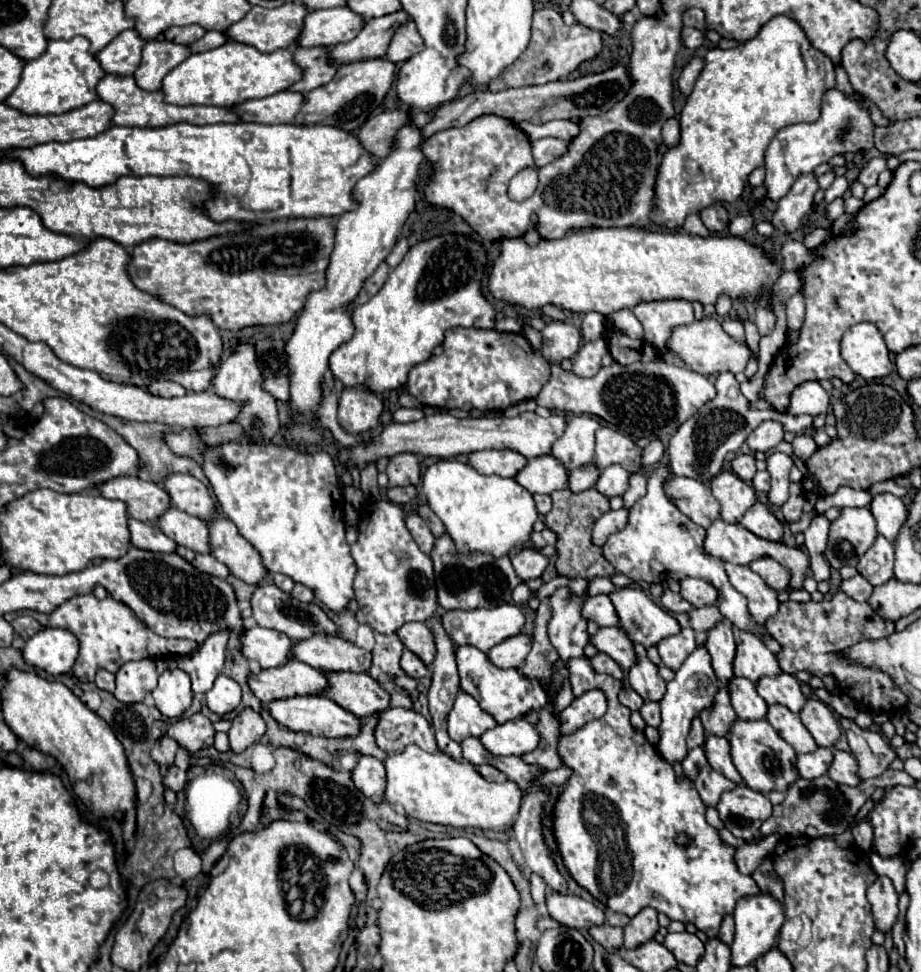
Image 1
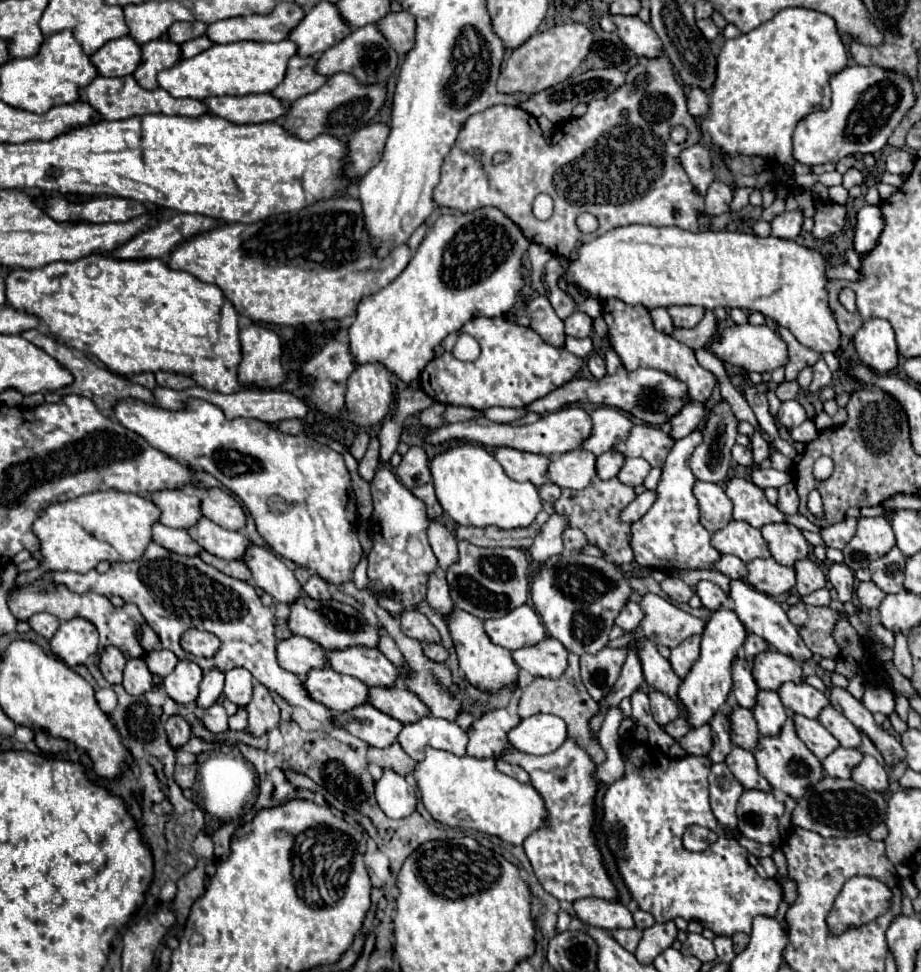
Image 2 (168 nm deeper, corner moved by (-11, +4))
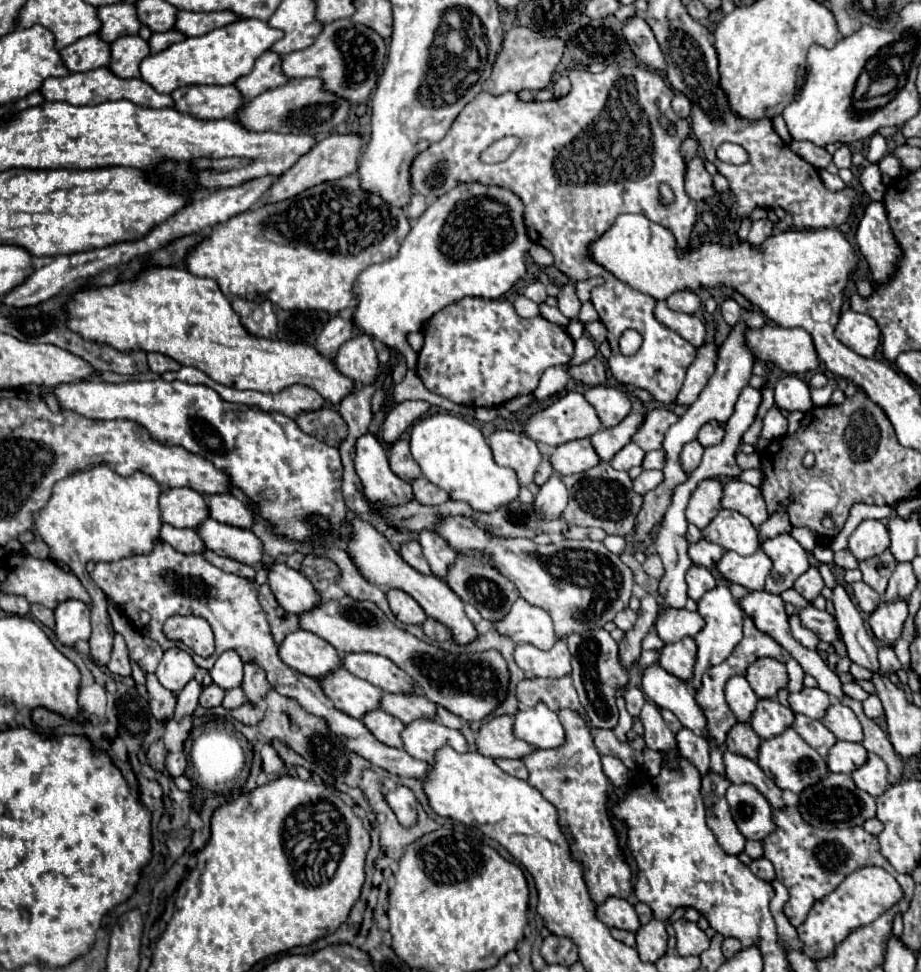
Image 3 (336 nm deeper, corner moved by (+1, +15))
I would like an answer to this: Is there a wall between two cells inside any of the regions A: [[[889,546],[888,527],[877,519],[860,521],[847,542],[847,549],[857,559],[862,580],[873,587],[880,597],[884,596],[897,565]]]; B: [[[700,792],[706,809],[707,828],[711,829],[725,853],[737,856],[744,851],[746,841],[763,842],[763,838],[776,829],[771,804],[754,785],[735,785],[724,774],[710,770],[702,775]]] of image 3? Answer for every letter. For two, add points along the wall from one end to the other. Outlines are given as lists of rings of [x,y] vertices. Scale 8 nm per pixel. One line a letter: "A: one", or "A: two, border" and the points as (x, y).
A: two, border (888, 548), (885, 548), (879, 554), (874, 554), (858, 562)
B: two, border (731, 784), (726, 788), (724, 797), (738, 831), (747, 840)

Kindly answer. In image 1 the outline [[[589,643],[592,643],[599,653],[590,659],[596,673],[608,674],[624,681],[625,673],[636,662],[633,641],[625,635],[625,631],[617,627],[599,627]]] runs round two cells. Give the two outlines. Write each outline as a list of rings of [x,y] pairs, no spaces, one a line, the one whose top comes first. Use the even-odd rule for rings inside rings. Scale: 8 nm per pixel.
[[[599,627],[596,634],[590,638],[589,643],[598,649],[598,653],[608,654],[620,665],[624,673],[636,662],[633,641],[630,641],[629,636],[625,635],[625,631],[617,627]]]
[[[596,654],[596,656],[593,656],[593,658],[590,659],[590,664],[592,664],[592,668],[596,670],[596,673],[608,674],[621,681],[625,680],[623,669],[616,661],[610,658],[608,654]]]

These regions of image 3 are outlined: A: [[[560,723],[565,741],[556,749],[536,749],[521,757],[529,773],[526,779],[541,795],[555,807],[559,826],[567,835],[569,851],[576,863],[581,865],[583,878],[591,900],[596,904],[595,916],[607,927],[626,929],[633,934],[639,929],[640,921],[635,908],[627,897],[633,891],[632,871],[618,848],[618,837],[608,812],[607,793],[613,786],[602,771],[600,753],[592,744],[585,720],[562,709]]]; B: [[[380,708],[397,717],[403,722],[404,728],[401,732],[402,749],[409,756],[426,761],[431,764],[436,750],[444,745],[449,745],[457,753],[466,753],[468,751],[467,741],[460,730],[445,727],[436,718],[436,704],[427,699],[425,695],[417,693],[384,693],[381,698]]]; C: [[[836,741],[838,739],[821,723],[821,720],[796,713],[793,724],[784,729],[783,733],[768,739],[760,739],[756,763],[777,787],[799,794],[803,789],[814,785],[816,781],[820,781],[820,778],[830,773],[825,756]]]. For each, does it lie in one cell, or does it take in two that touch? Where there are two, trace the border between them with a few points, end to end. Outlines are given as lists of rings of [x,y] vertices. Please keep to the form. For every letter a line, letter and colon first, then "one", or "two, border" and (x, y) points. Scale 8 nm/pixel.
A: two, border (626, 898), (609, 896), (596, 904)
B: two, border (435, 718), (420, 717), (404, 724)
C: two, border (790, 727), (807, 743), (824, 758)

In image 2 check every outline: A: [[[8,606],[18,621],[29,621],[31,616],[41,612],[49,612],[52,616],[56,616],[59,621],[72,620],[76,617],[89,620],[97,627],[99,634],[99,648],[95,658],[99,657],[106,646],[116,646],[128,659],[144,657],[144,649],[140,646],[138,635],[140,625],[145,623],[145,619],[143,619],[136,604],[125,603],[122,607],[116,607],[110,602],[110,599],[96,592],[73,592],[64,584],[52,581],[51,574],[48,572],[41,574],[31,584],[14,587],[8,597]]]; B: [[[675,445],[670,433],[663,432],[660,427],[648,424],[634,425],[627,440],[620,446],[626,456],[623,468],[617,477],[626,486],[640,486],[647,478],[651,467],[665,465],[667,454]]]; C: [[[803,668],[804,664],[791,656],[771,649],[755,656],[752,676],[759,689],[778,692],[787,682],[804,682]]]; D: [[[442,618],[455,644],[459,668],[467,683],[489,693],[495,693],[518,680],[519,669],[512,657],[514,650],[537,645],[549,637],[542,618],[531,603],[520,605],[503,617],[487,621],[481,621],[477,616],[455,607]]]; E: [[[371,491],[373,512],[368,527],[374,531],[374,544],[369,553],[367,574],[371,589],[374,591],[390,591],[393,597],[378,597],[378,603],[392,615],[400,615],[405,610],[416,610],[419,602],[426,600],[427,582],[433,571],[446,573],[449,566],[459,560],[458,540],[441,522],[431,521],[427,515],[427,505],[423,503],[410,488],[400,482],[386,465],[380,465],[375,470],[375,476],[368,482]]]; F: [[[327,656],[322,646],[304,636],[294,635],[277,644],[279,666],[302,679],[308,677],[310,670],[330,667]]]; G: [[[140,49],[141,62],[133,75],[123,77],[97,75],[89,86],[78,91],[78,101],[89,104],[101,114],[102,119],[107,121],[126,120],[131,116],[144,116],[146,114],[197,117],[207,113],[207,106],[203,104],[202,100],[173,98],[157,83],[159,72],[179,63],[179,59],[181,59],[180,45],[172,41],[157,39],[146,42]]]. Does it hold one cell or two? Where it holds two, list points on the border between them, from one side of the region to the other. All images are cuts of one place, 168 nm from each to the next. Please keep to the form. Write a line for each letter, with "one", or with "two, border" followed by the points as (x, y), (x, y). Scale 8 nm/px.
A: one
B: two, border (626, 457), (643, 457), (652, 466)
C: one
D: two, border (484, 621), (483, 626), (486, 634), (495, 643), (511, 652)
E: two, border (431, 521), (425, 530), (428, 543), (436, 558), (438, 569)
F: one
G: two, border (133, 75), (132, 77), (146, 89), (158, 87)

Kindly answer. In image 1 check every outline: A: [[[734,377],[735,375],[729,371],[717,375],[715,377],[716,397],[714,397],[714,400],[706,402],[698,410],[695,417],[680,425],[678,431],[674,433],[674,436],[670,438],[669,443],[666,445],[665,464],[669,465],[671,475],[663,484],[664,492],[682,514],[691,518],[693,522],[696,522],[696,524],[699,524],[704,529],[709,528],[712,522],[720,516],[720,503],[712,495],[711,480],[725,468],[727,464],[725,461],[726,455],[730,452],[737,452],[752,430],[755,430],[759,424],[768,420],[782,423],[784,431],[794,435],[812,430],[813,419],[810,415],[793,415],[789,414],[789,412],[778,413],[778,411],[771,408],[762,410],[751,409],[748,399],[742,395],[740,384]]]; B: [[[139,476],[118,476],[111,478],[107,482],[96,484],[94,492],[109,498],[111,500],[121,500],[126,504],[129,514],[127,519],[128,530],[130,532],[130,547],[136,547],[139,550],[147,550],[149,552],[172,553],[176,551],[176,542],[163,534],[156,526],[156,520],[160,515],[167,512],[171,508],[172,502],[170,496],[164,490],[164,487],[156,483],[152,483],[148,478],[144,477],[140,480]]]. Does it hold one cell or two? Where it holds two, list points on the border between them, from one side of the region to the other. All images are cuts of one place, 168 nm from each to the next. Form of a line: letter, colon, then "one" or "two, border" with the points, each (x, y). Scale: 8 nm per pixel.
A: two, border (671, 473), (686, 475), (709, 484)
B: two, border (129, 517), (142, 521), (155, 523)

